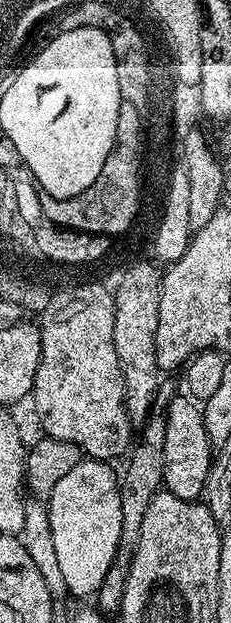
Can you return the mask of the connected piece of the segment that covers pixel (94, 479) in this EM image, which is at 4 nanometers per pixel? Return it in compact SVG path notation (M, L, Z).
M84 460L73 468L73 472L67 473L53 488L49 499L51 512L51 527L53 528L53 549L57 551L57 561L61 573L65 576L68 595L87 600L95 596L105 580L106 573L115 562L115 555L119 551L121 540L121 496L119 495L120 483L111 479L111 470L106 461Z

